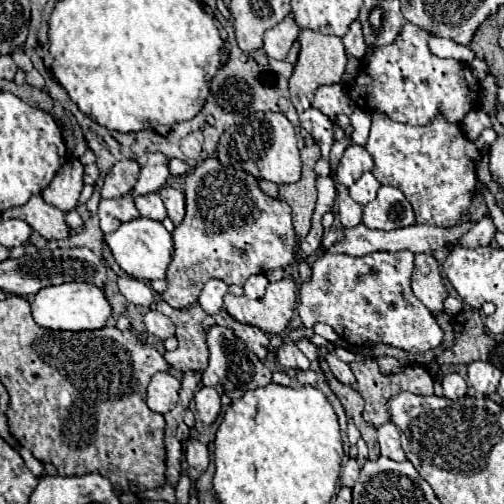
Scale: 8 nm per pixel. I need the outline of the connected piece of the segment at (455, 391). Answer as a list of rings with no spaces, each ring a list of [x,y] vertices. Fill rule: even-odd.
[[[447,374],[443,378],[443,390],[445,390],[445,398],[459,400],[467,394],[467,384],[459,374]]]

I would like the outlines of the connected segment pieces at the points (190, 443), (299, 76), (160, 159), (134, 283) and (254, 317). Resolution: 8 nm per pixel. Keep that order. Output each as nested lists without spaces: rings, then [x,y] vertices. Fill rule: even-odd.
[[[189,438],[185,442],[185,458],[189,464],[189,476],[193,482],[201,476],[201,472],[209,466],[209,450],[197,438]]]
[[[301,30],[299,34],[301,42],[301,52],[293,70],[293,76],[289,80],[289,92],[291,92],[291,102],[297,112],[301,113],[311,107],[315,90],[323,84],[335,84],[341,80],[347,64],[347,56],[343,50],[343,42],[337,36],[325,36],[313,30]]]
[[[149,154],[149,160],[145,166],[141,166],[137,184],[131,188],[131,196],[141,196],[141,194],[151,194],[159,192],[169,178],[169,168],[167,168],[167,158],[163,154]]]
[[[121,274],[117,284],[119,284],[121,294],[127,298],[127,302],[131,302],[135,306],[145,306],[145,308],[149,308],[153,304],[153,290],[145,282]]]
[[[283,278],[279,282],[271,282],[265,296],[259,300],[227,294],[223,308],[241,324],[257,326],[267,334],[281,334],[293,318],[295,304],[295,282]]]

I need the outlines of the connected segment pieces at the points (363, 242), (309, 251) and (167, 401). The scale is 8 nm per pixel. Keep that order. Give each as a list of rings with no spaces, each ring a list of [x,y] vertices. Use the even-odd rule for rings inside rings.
[[[469,214],[463,218],[463,224],[455,226],[455,228],[435,228],[435,226],[407,226],[407,228],[397,228],[391,232],[385,230],[369,230],[363,224],[357,224],[355,228],[345,228],[343,230],[343,238],[339,242],[335,242],[329,248],[321,248],[319,254],[323,252],[339,252],[339,254],[349,254],[349,256],[367,256],[371,252],[399,252],[399,250],[411,250],[411,252],[435,252],[439,248],[443,248],[443,244],[457,240],[459,236],[463,236],[463,232],[467,232],[467,228],[471,228],[471,220]]]
[[[209,156],[191,174],[185,176],[185,210],[187,212],[185,212],[183,222],[173,232],[175,256],[167,270],[169,286],[161,294],[161,298],[173,308],[187,308],[197,302],[199,292],[209,278],[219,278],[225,284],[243,286],[247,278],[253,274],[265,274],[275,268],[287,268],[289,264],[295,266],[299,258],[313,256],[321,246],[321,234],[323,234],[321,218],[325,212],[333,208],[333,200],[335,200],[335,182],[333,178],[325,176],[321,178],[321,190],[317,190],[317,206],[315,206],[313,220],[311,220],[311,232],[303,240],[297,240],[297,234],[291,222],[291,208],[287,204],[281,204],[281,200],[267,196],[259,188],[259,182],[253,174],[235,170],[235,168],[225,168],[217,160],[217,156]]]
[[[159,372],[151,378],[151,382],[147,386],[145,402],[153,412],[165,414],[175,408],[175,404],[179,400],[179,390],[181,390],[181,382],[173,374]]]

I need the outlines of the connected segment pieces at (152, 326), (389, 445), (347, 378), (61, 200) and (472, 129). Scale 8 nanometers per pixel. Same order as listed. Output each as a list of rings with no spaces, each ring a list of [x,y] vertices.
[[[149,310],[145,314],[145,320],[143,322],[145,322],[145,330],[149,334],[161,338],[161,340],[165,340],[165,338],[169,338],[169,336],[175,334],[175,326],[171,324],[171,320],[167,316],[159,314],[157,310]]]
[[[393,422],[381,424],[377,428],[377,436],[379,436],[379,446],[381,446],[383,456],[397,460],[397,462],[405,460],[405,452],[403,452],[401,442],[399,442],[399,428]]]
[[[327,354],[325,360],[327,360],[327,364],[329,364],[329,370],[333,372],[333,376],[335,376],[341,384],[347,384],[347,386],[349,386],[349,384],[355,382],[355,376],[353,376],[349,364],[341,362],[341,360],[339,360],[337,356],[333,356],[333,354]]]
[[[73,158],[57,172],[55,180],[43,190],[43,198],[47,204],[63,212],[71,212],[79,202],[81,188],[83,188],[83,164],[77,158]]]
[[[483,110],[469,112],[461,122],[461,128],[464,134],[471,140],[477,138],[483,130],[491,127],[490,117]]]

